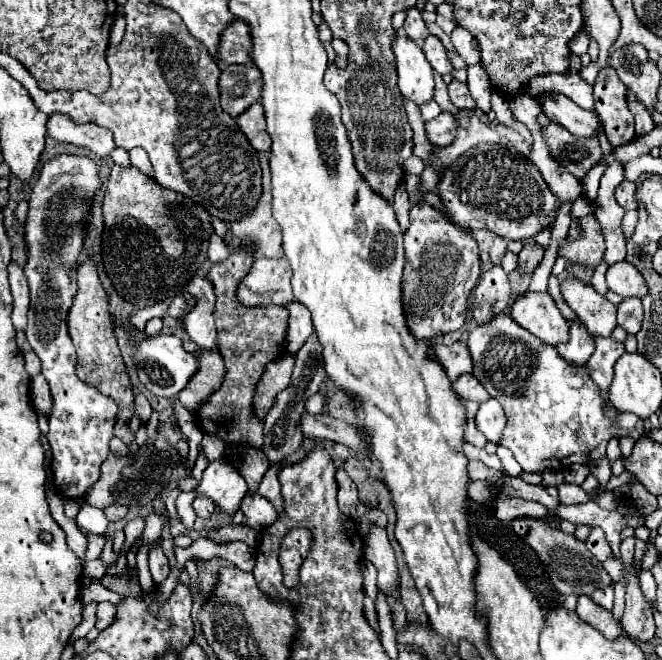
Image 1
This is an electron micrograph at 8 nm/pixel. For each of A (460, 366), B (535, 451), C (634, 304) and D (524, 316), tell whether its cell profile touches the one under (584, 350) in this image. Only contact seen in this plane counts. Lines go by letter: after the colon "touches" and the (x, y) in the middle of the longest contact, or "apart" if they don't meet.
A: apart
B: touches (566, 360)
C: apart
D: touches (568, 338)

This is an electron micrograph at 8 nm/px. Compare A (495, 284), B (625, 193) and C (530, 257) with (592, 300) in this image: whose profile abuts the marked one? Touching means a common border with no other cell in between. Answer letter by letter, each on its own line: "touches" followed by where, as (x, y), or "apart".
A: apart
B: apart
C: apart

